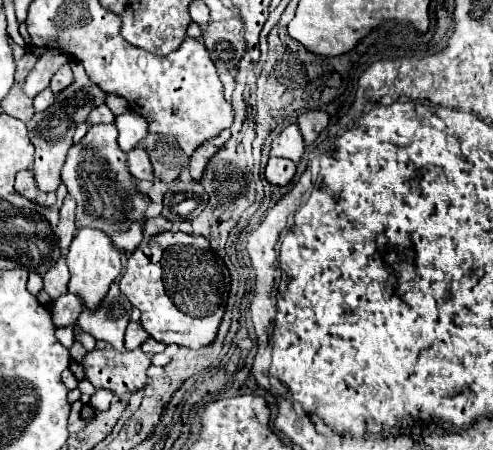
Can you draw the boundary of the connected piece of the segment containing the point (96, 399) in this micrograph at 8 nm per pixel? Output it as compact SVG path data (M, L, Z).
M97 389L93 395L91 395L91 407L95 411L107 411L109 409L109 403L113 400L113 393L107 391L107 389Z

